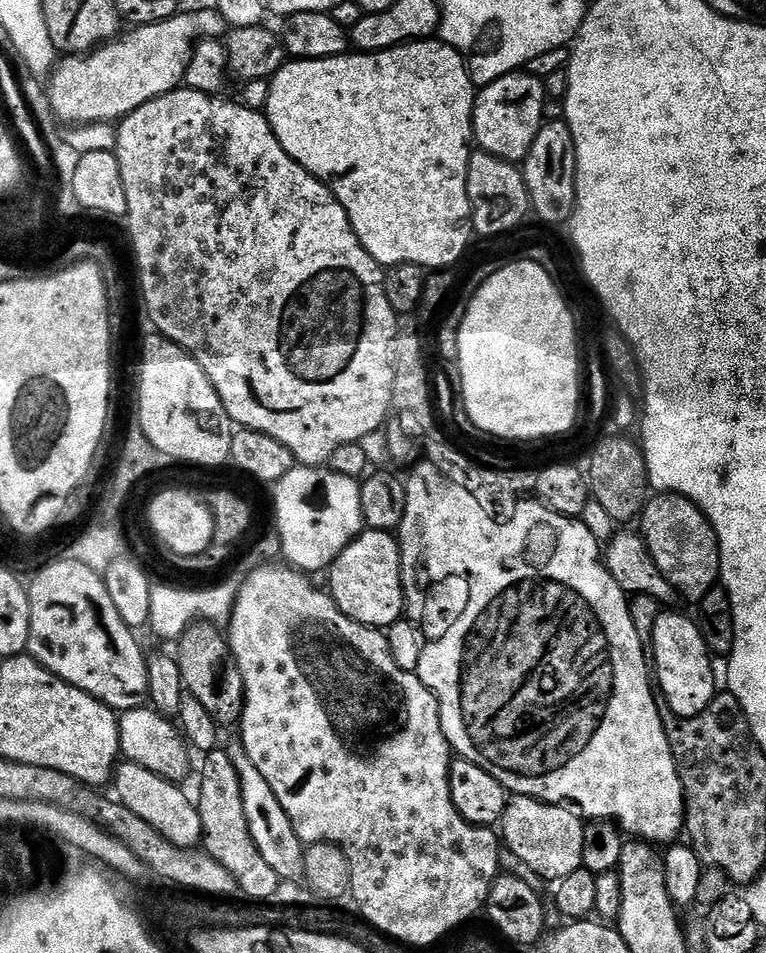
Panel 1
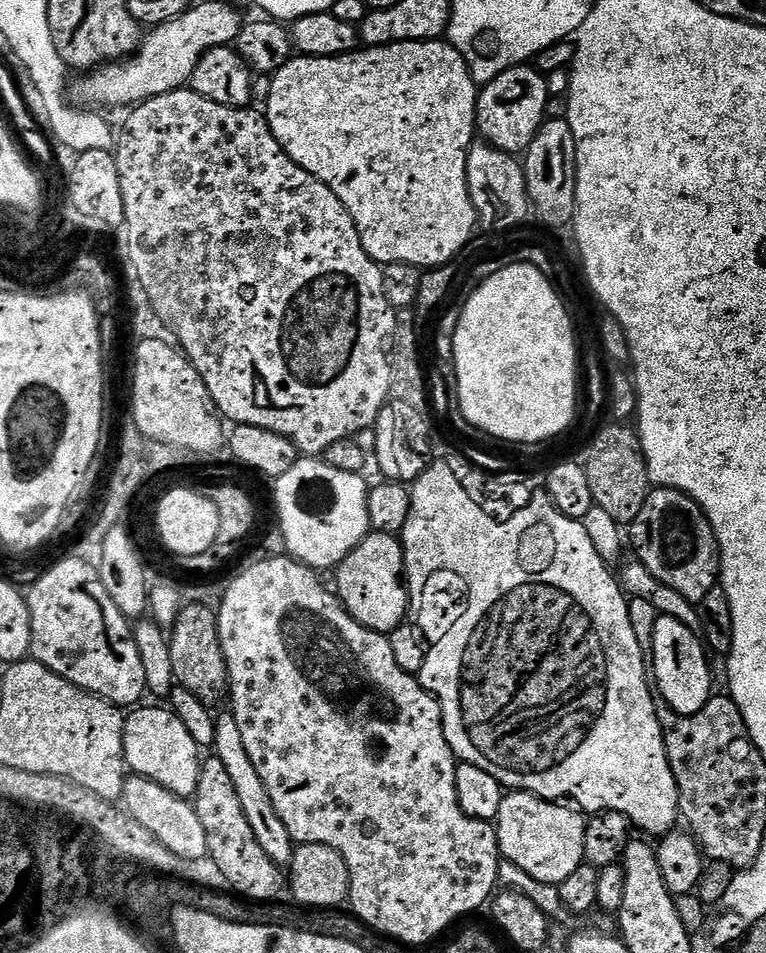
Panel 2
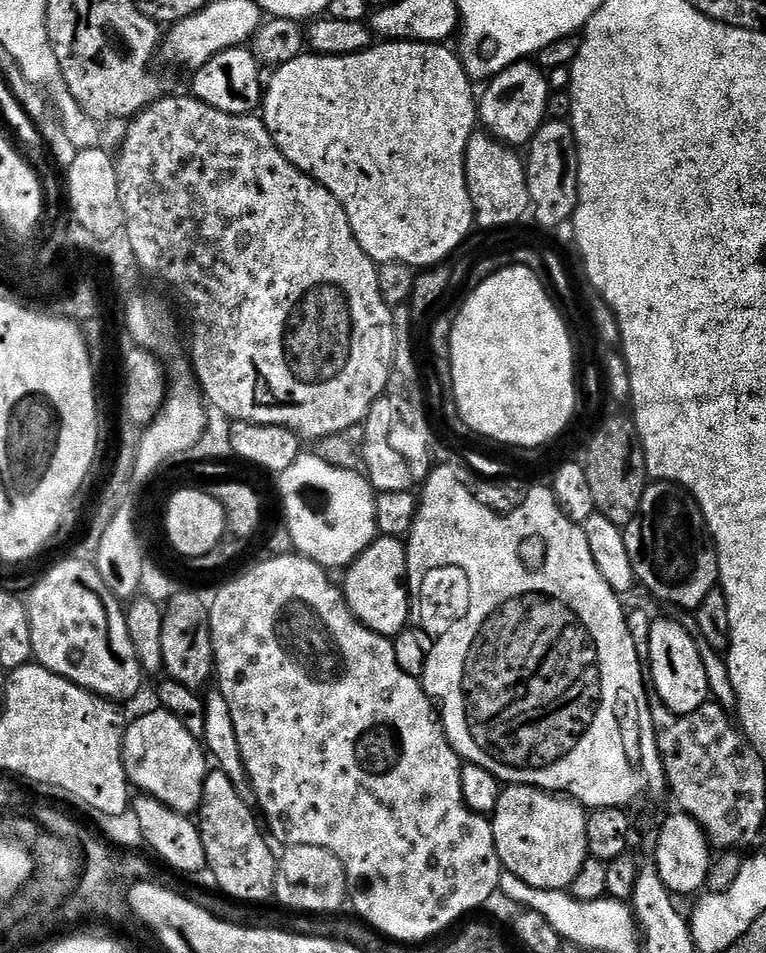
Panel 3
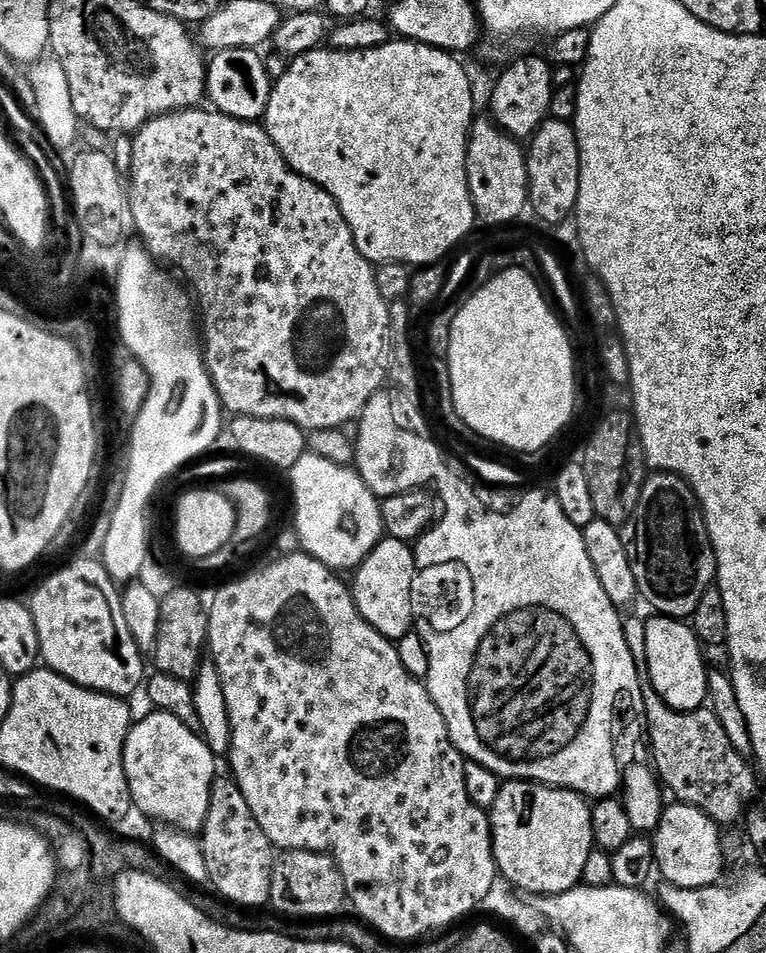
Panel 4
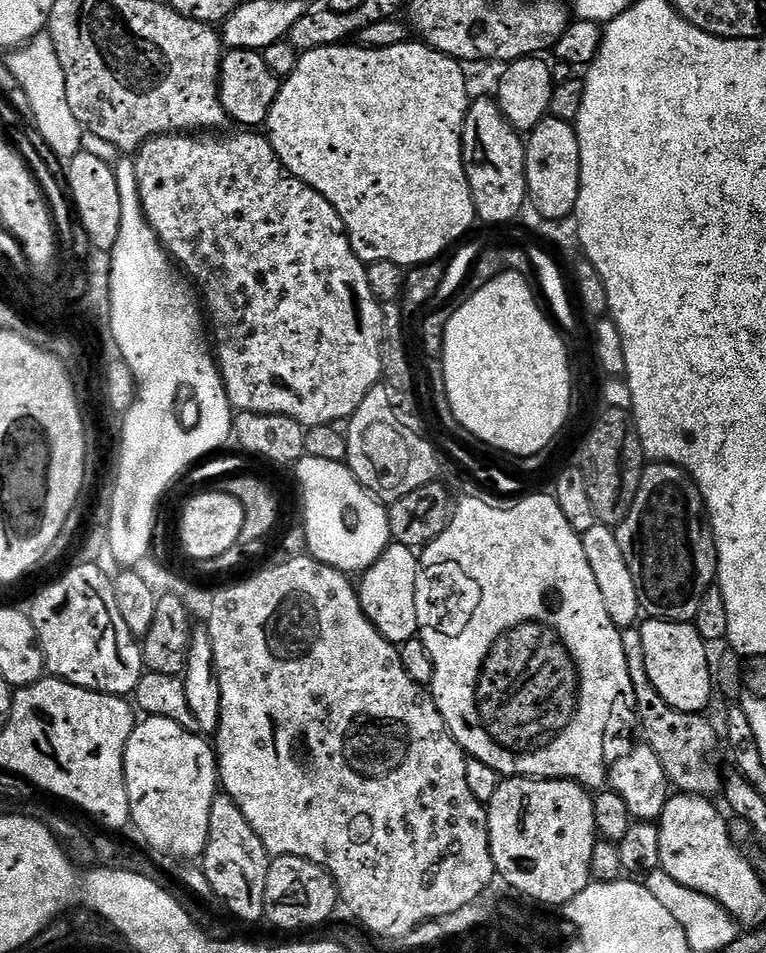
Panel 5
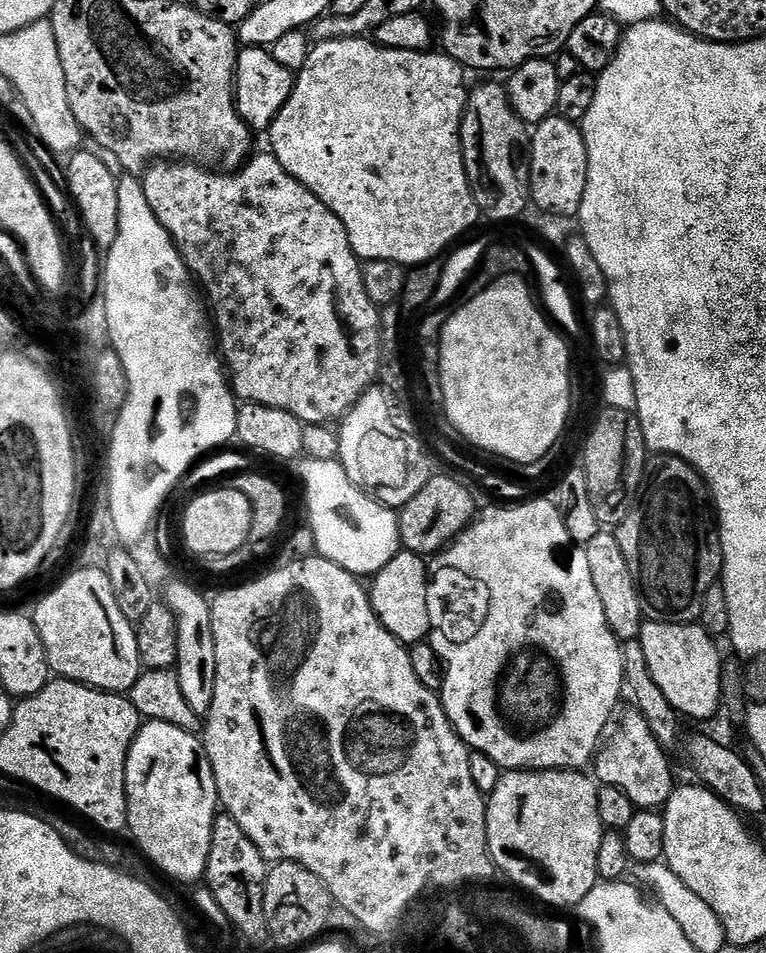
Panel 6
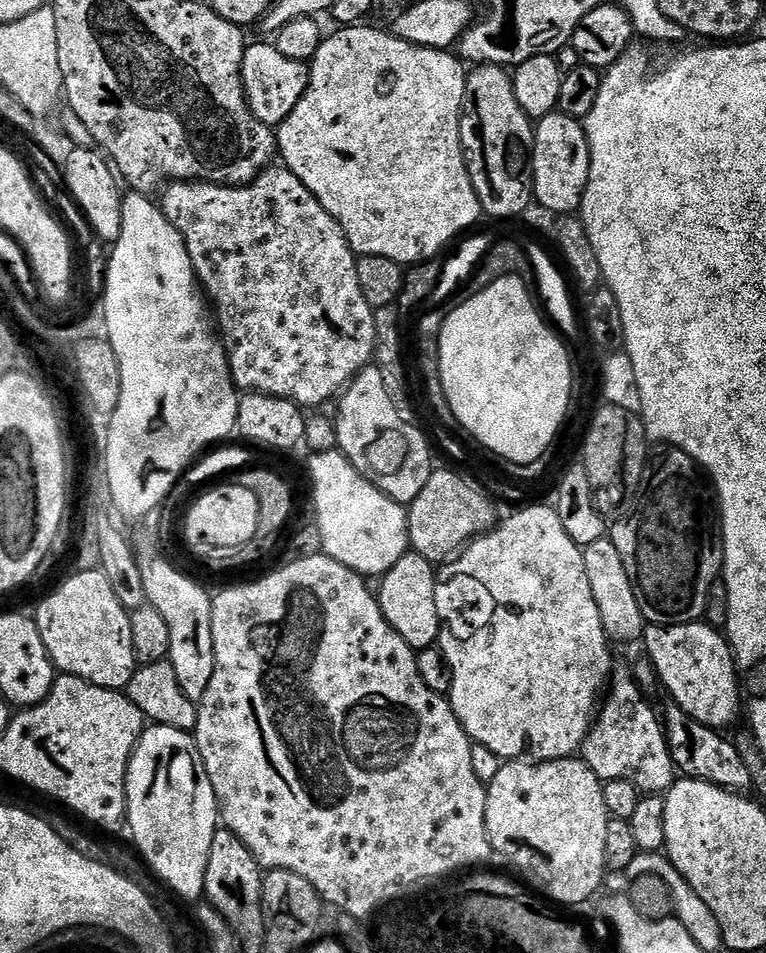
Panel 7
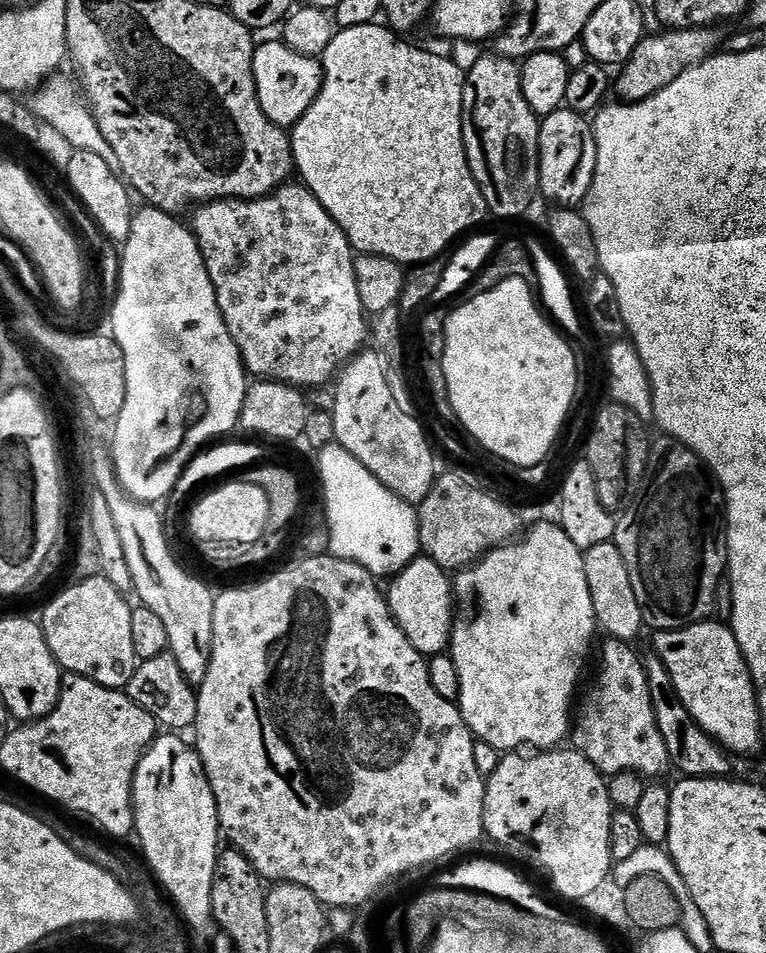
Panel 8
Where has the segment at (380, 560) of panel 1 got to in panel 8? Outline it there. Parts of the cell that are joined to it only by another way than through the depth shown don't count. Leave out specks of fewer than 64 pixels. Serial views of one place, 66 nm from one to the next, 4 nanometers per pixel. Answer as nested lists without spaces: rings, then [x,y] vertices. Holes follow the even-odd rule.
[[[417,558],[409,562],[401,572],[391,577],[389,588],[386,588],[388,609],[392,611],[393,618],[398,622],[402,634],[426,658],[431,658],[447,653],[452,638],[452,621],[454,619],[454,584],[449,573],[439,568],[433,560]]]

